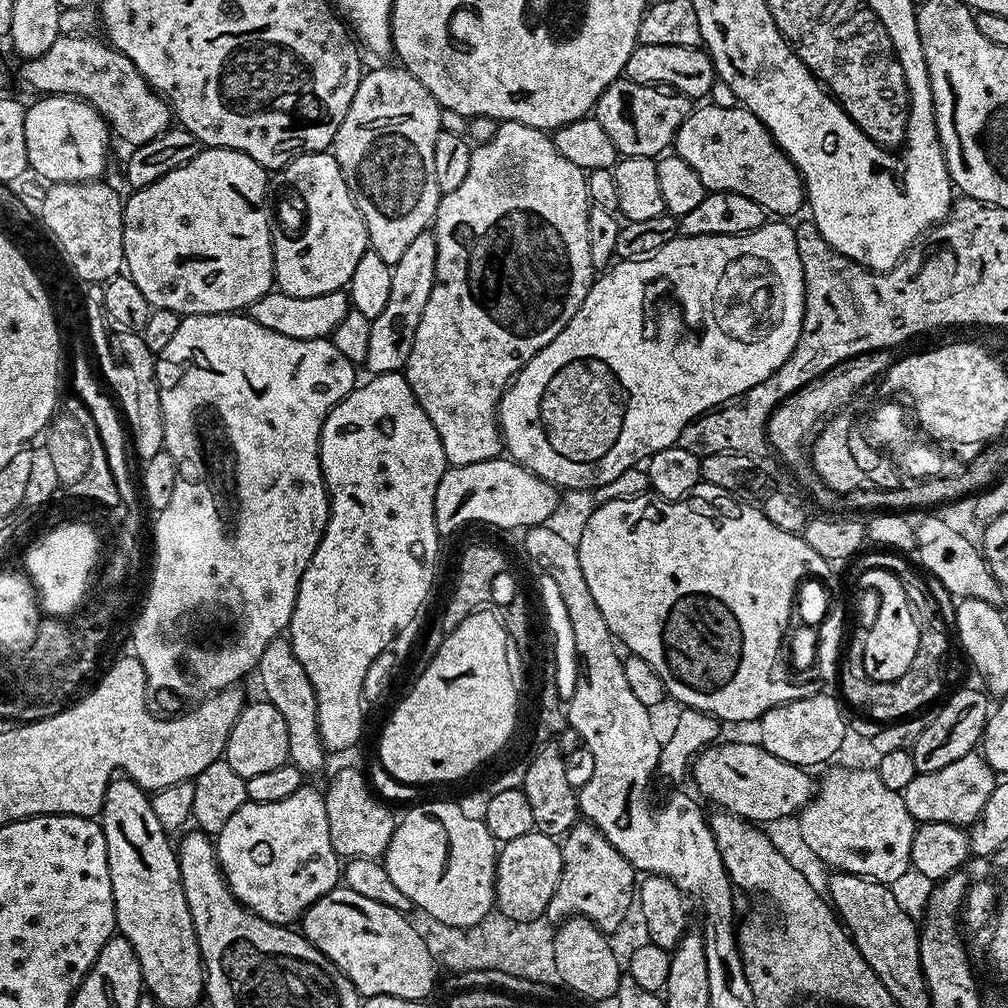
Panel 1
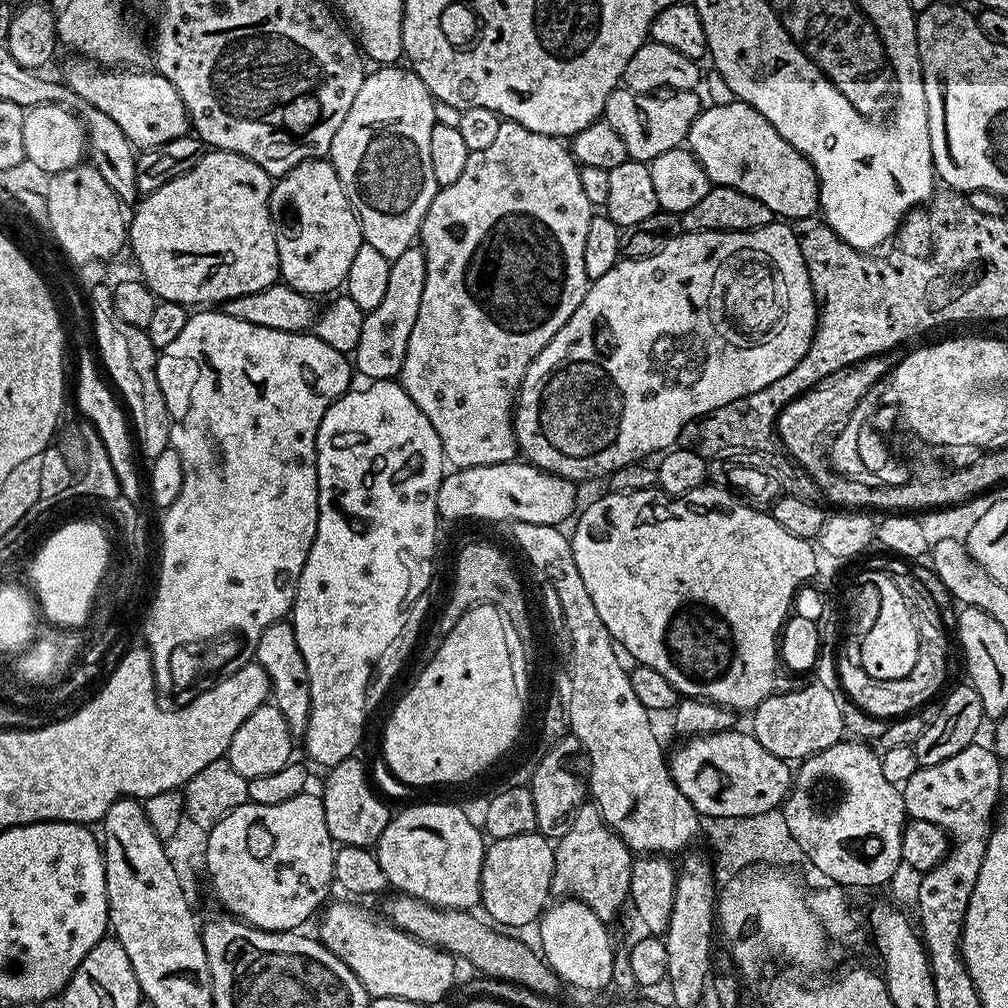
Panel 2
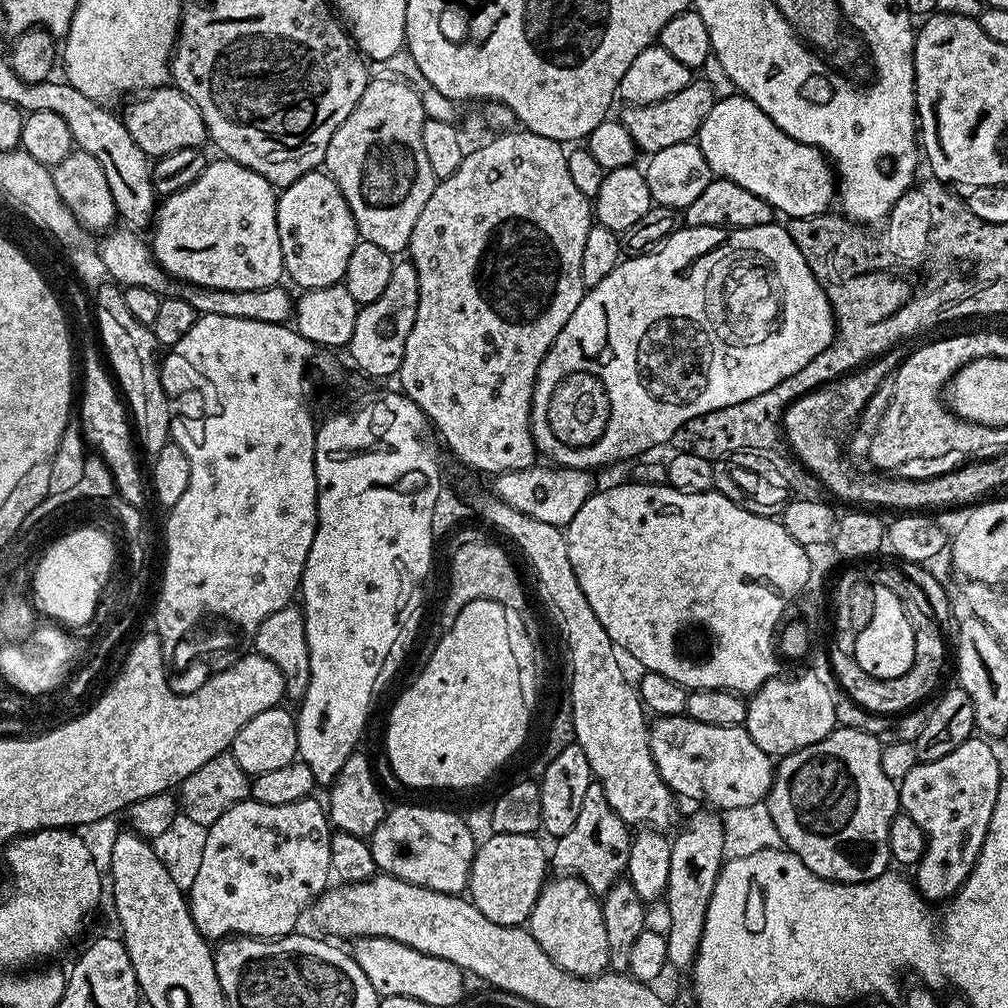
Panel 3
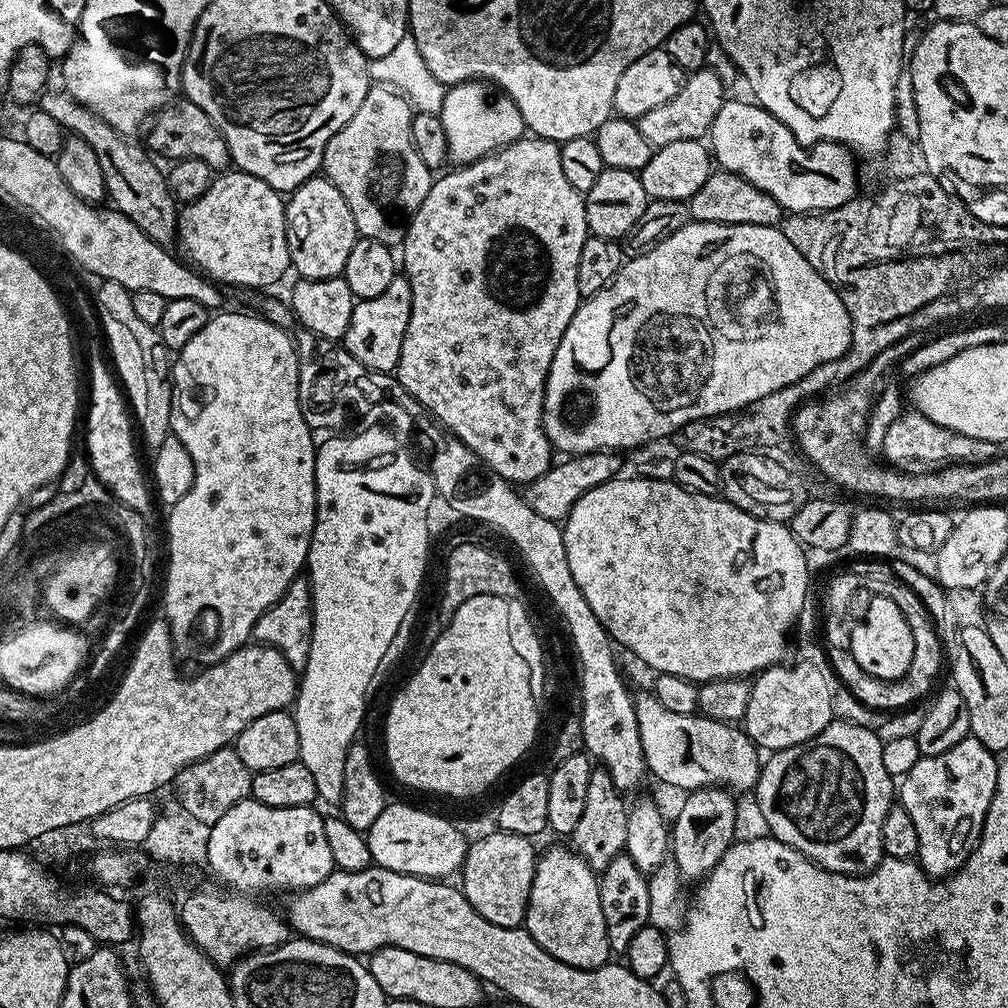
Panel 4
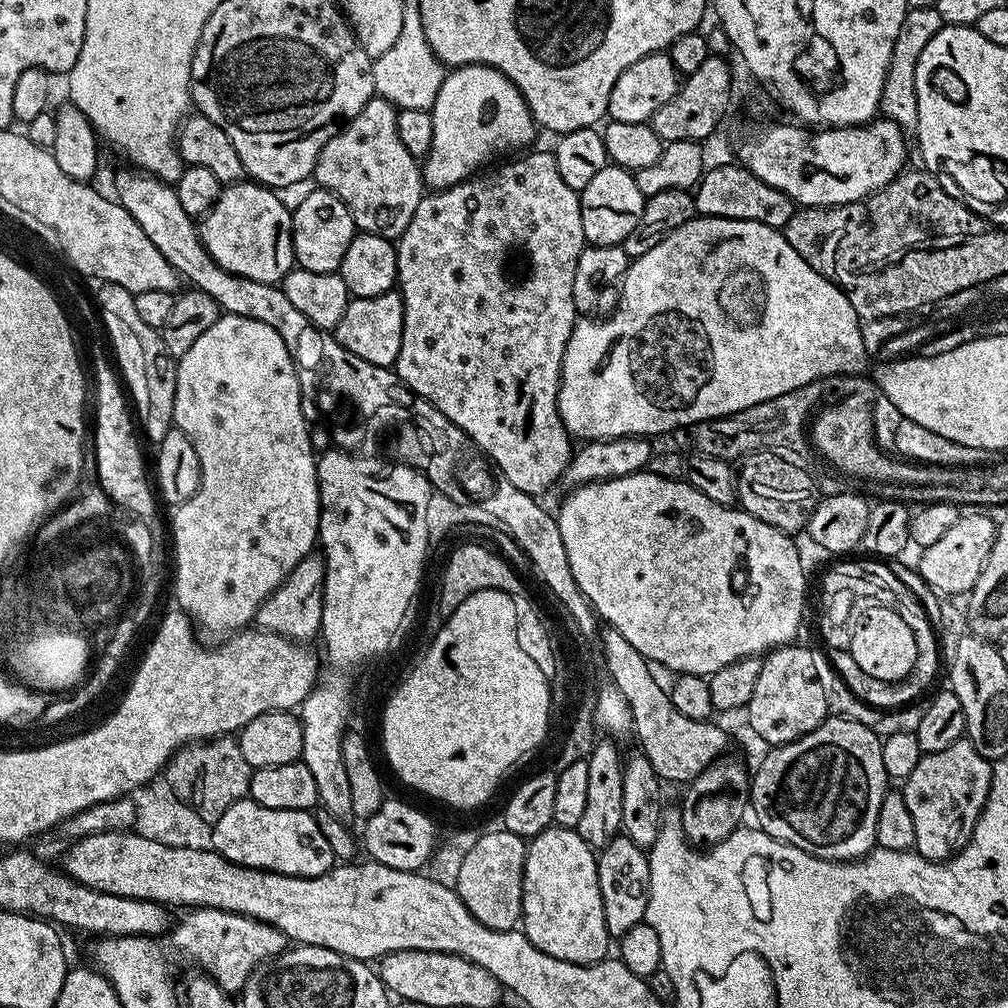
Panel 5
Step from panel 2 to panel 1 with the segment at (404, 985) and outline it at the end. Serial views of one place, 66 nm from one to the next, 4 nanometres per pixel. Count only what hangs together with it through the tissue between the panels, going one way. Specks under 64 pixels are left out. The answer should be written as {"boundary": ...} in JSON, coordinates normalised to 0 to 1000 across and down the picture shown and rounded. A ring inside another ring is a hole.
{"boundary":[[[335,879],[327,883],[322,889],[317,889],[308,900],[302,904],[300,910],[300,927],[311,938],[347,974],[352,978],[358,989],[374,988],[375,986],[387,986],[391,990],[407,990],[408,992],[426,991],[429,979],[434,979],[435,957],[427,942],[423,942],[423,935],[415,931],[411,919],[407,919],[405,909],[400,905],[391,903],[387,899],[379,899],[379,895],[370,895],[368,891],[359,891],[359,887],[351,887],[351,883]]]}

